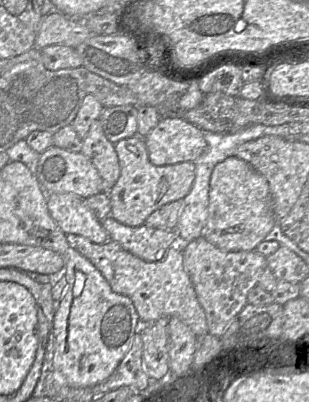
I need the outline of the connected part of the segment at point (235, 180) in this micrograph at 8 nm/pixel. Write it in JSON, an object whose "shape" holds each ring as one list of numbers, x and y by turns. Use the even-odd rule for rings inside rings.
{"shape":[[230,156,218,163,211,174,208,218,203,237,224,251,252,251,278,223,267,179,249,163]]}

